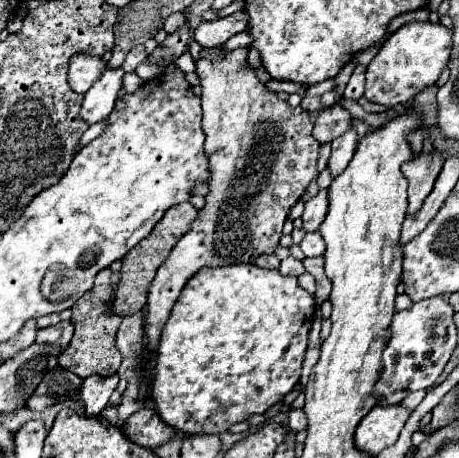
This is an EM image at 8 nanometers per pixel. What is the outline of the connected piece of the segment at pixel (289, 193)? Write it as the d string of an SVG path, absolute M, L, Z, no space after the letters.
M216 47L202 49L202 61L196 63L196 73L200 75L202 85L202 129L206 133L204 153L210 161L210 191L206 195L206 205L198 211L188 233L176 243L176 247L168 253L166 261L158 267L158 273L150 285L144 337L148 347L152 347L152 353L156 351L162 327L186 281L202 267L252 263L258 255L274 253L282 237L282 225L288 217L288 211L318 175L316 159L320 143L312 137L312 121L308 113L302 107L290 107L276 93L268 91L264 83L258 81L254 69L248 67L246 57L248 49L222 51L222 47Z

